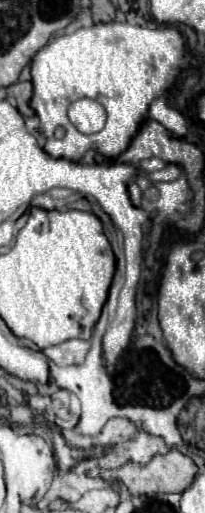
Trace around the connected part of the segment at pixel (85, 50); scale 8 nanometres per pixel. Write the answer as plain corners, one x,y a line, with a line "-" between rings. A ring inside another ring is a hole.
112,21
50,39
30,63
34,85
30,105
40,119
42,133
46,135
44,149
52,157
82,159
88,149
98,147
98,153
116,159
128,149
138,133
150,101
166,95
188,63
188,41
176,27
148,29
-
82,97
94,99
106,109
108,117
102,131
84,135
70,123
68,107

